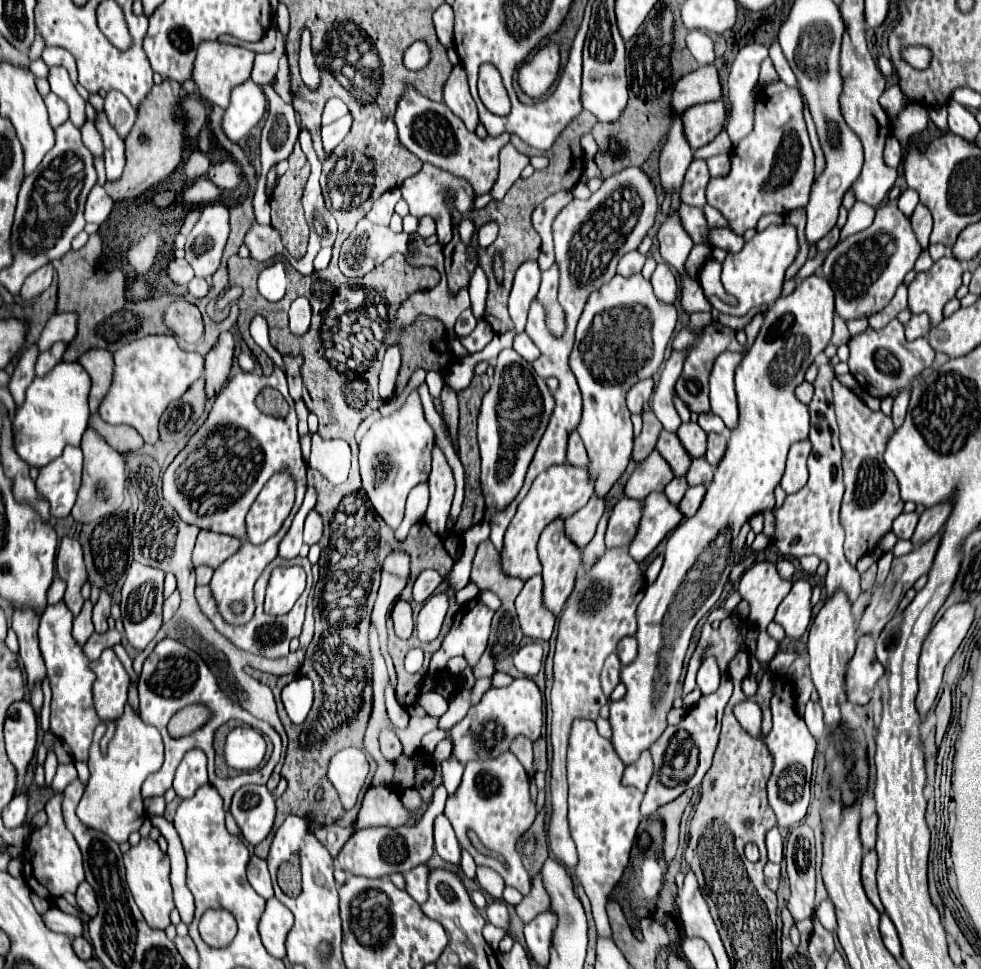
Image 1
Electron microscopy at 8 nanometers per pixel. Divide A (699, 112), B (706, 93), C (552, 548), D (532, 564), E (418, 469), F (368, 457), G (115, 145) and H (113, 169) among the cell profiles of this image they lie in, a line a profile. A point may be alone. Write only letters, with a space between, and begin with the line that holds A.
A
B
C
D
E F
G H

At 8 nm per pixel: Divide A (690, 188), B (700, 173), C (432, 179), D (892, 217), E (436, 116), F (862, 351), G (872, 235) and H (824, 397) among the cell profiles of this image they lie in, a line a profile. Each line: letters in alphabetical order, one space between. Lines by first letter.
A B
C
D G
E
F
H

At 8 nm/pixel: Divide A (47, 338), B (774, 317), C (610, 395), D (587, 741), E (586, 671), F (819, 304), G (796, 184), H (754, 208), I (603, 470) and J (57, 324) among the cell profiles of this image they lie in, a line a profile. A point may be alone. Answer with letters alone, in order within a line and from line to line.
A J
B F
C I
D
E
G H

